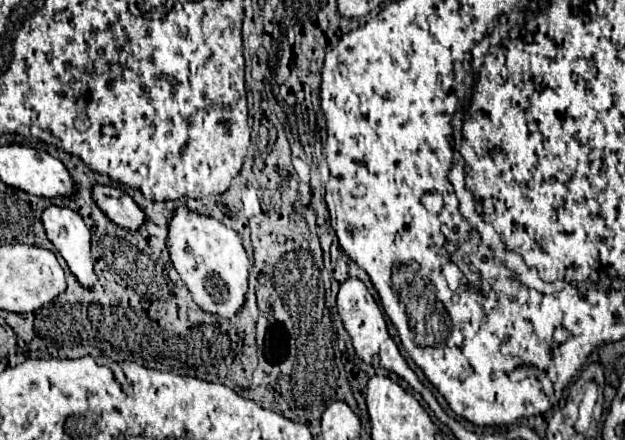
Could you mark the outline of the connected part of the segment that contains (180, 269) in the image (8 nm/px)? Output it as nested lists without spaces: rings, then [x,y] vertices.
[[[181,205],[169,227],[169,255],[173,267],[189,287],[195,303],[213,315],[233,319],[245,299],[247,299],[247,275],[249,275],[249,259],[241,245],[241,237],[237,231],[229,229],[217,219],[197,215]]]

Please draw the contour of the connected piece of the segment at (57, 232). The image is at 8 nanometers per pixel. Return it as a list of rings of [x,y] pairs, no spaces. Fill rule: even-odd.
[[[51,205],[43,211],[43,225],[49,241],[67,261],[71,273],[83,289],[93,289],[97,275],[93,271],[93,257],[89,251],[91,233],[77,211]]]

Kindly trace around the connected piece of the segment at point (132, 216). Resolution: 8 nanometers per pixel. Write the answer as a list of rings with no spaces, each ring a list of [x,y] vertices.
[[[95,185],[93,187],[93,199],[99,203],[99,209],[119,227],[137,231],[145,225],[145,213],[143,209],[121,189],[107,187],[107,185]]]

